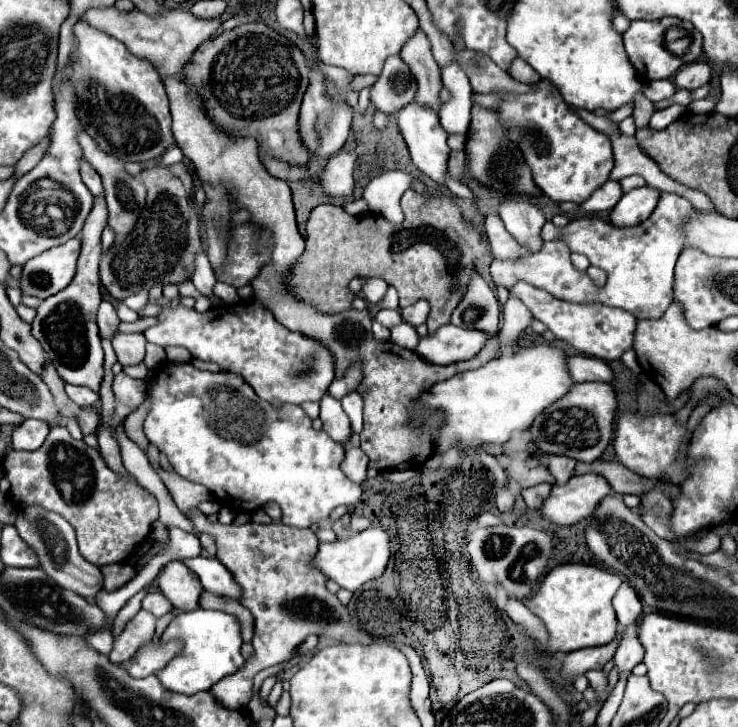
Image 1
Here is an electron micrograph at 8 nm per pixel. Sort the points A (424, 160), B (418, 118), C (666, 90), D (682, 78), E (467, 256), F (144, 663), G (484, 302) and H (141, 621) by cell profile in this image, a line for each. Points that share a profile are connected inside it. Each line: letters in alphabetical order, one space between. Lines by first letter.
A B
C
D
E
F
G
H

